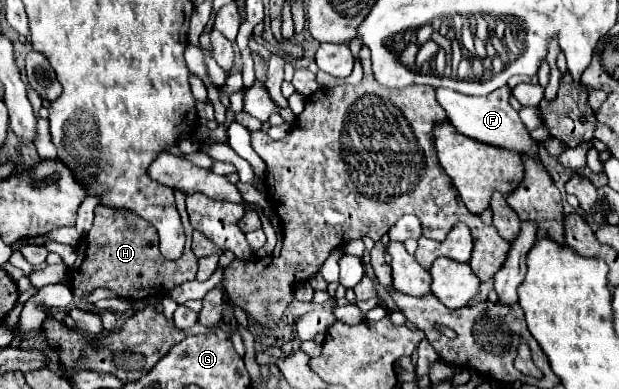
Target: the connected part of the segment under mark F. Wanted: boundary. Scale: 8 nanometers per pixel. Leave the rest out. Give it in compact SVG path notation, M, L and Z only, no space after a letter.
M501 87L493 93L489 93L487 97L469 97L469 95L451 91L451 89L437 89L439 105L447 111L449 121L461 135L477 139L487 145L497 145L501 149L513 149L519 155L533 157L533 159L541 161L539 143L531 139L529 131L525 129L525 125L519 119L519 113L509 105L509 97L511 97L509 87Z

